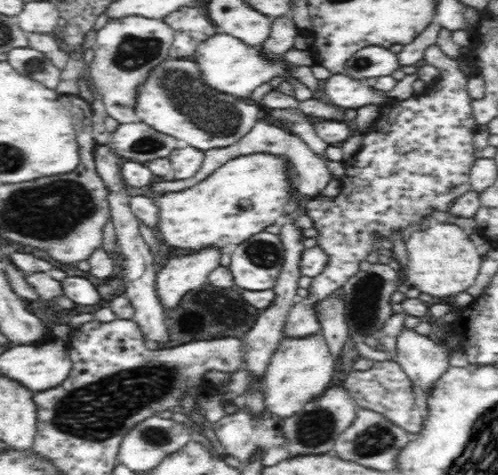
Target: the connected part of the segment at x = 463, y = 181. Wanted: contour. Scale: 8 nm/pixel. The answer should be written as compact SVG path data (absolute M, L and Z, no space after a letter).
M432 44L432 46L428 46L426 50L424 50L424 60L428 64L435 66L440 70L440 76L438 80L435 81L435 85L432 89L426 89L423 94L412 96L409 99L399 100L392 99L387 101L387 103L383 104L378 108L379 114L378 118L369 126L368 130L365 132L362 138L361 149L353 156L352 160L346 160L344 164L346 165L346 177L341 180L341 189L338 193L338 196L335 197L315 197L306 202L304 213L307 214L313 220L313 227L319 232L319 235L315 237L317 241L317 245L328 254L328 264L326 268L318 275L315 276L311 280L311 285L308 288L309 294L307 297L299 299L294 304L294 307L288 312L288 317L284 322L283 327L283 339L284 340L304 340L304 338L308 338L308 336L314 336L314 334L318 334L321 330L320 324L317 322L317 313L315 312L314 302L318 302L318 300L322 300L322 298L326 298L328 294L332 294L332 292L337 292L350 278L350 276L354 276L356 272L359 270L359 265L362 261L367 258L367 255L375 250L373 247L373 235L378 234L381 235L381 238L391 240L391 235L393 231L399 230L400 232L403 229L406 229L408 226L421 226L422 220L427 217L430 218L430 214L432 211L444 211L448 210L452 204L454 204L455 199L459 196L462 196L465 192L470 191L470 185L468 184L468 174L470 172L470 166L474 164L474 161L477 159L475 156L475 147L473 143L474 134L476 131L476 123L474 123L474 118L472 116L472 108L471 103L473 102L470 95L468 95L468 91L466 91L466 82L473 73L470 71L471 62L468 54L464 54L460 56L459 59L450 59L450 57L444 54L444 51L437 45Z

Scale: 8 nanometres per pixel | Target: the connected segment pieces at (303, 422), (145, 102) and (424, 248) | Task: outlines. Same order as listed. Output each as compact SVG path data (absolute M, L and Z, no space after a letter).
M335 386L326 389L318 398L304 404L304 408L282 422L282 437L285 444L282 446L288 454L300 456L300 454L324 454L328 448L332 448L334 440L352 424L356 418L357 405L344 391L344 387Z
M192 58L164 60L139 88L136 115L154 130L203 152L236 144L265 115L265 109L259 104L247 104L243 98L212 91L198 76L200 69L196 68Z
M435 221L425 229L412 231L405 245L407 278L422 293L438 298L454 296L470 288L478 276L482 256L476 252L476 246L466 232L456 224Z

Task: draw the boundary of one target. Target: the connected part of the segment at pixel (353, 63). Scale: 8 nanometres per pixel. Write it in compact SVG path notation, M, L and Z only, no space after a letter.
M367 46L354 52L344 62L344 68L340 73L354 80L364 81L364 78L390 76L396 70L396 66L398 62L393 51L378 46Z

